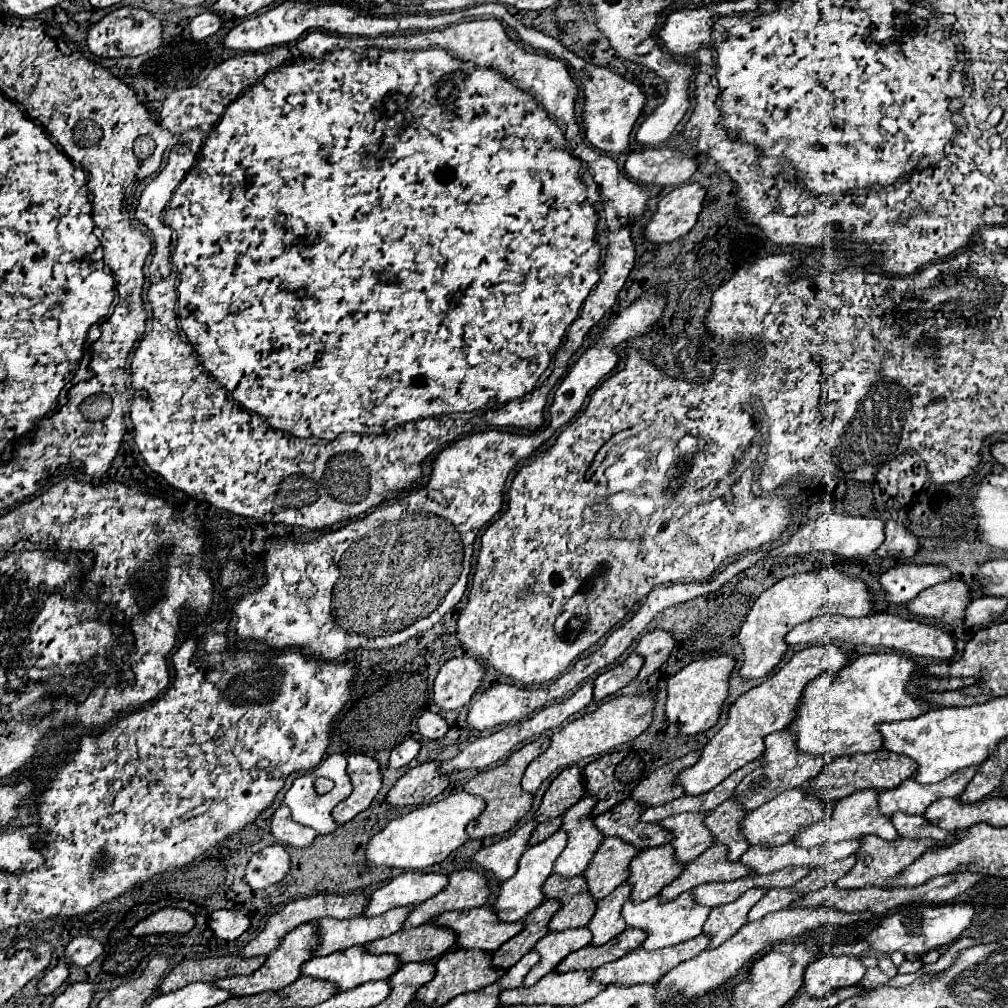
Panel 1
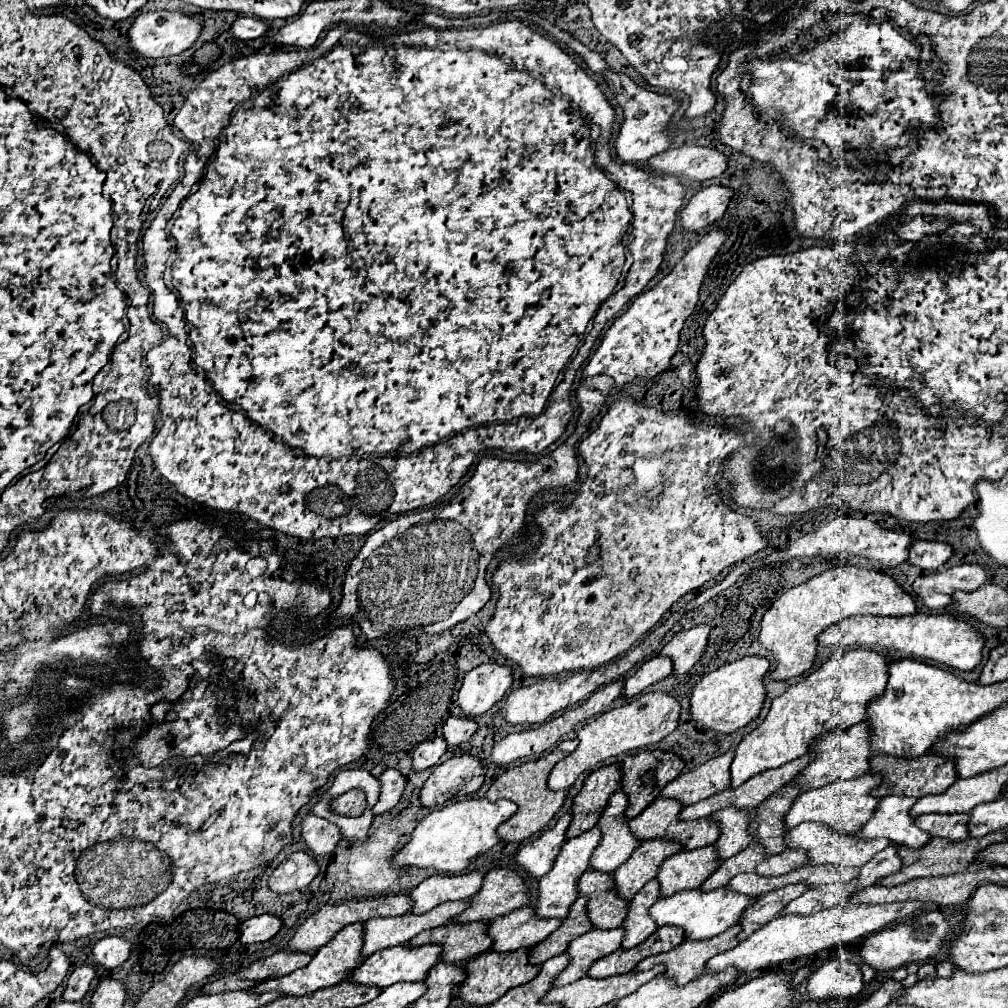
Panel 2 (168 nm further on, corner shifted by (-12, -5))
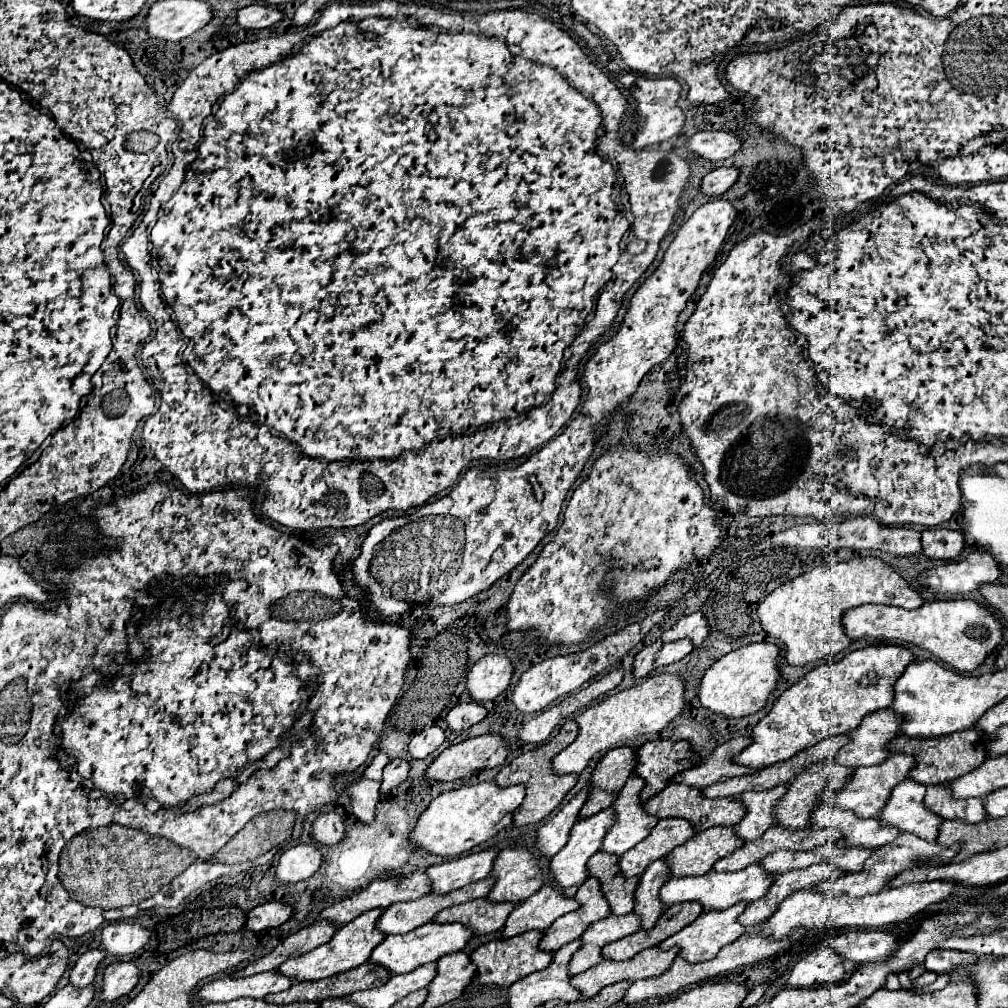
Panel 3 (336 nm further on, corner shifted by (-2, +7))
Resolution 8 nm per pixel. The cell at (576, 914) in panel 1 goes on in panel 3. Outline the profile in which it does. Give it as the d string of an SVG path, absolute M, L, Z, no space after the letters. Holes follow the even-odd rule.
M596 852L588 860L590 876L600 880L600 888L610 906L610 914L628 914L634 908L634 890L638 884L636 878L624 878L618 868L618 856Z

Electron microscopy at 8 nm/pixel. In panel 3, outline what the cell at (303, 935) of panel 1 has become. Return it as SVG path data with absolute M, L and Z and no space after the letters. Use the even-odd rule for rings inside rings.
M382 908L364 912L362 916L358 916L356 920L352 920L350 924L344 924L342 928L338 928L338 932L332 936L330 942L298 956L298 958L290 958L286 960L286 964L282 964L282 968L278 968L280 974L300 982L300 980L318 980L318 978L328 978L346 970L352 970L360 964L364 964L368 960L368 956L372 954L372 950L380 944L380 940L384 938L384 934L380 930L376 930L376 918L382 914Z

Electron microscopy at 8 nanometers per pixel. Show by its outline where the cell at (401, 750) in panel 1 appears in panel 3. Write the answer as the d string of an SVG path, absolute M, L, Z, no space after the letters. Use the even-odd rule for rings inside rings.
M430 726L422 732L418 732L412 740L410 740L410 756L412 758L426 758L428 754L432 754L440 744L444 742L444 732L438 726Z

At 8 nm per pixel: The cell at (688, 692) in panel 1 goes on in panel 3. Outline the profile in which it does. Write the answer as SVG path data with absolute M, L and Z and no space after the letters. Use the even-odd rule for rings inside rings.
M762 642L762 644L742 646L722 656L704 672L700 680L700 686L698 686L700 704L710 712L724 714L726 718L742 718L758 712L778 684L778 678L780 678L780 672L776 668L778 652L780 652L778 646Z

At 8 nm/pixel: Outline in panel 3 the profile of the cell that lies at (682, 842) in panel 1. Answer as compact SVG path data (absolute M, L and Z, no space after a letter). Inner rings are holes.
M774 786L770 790L762 790L762 792L740 792L738 796L732 796L734 800L742 802L742 806L746 808L746 816L744 820L740 820L738 824L732 826L734 834L748 842L748 840L756 840L760 838L770 826L774 826L774 816L772 816L772 806L776 804L776 800L786 792L786 786Z

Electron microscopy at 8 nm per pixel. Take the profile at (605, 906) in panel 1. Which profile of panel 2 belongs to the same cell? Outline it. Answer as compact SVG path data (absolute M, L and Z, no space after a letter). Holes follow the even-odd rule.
M650 880L630 902L628 916L624 920L626 938L622 948L634 948L644 942L652 932L656 932L656 922L650 918L650 906L660 898L660 884L658 880Z

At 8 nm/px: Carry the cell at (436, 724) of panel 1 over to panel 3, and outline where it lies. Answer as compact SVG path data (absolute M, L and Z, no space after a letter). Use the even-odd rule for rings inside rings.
M462 702L462 704L456 704L448 712L446 724L448 724L450 730L466 730L466 728L478 724L484 716L486 716L486 708L482 704Z

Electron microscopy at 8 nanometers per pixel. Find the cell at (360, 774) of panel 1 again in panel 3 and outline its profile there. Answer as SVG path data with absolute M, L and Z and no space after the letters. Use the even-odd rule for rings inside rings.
M390 760L384 768L384 774L382 774L380 792L388 792L394 786L398 786L400 782L404 782L408 776L408 770L410 770L410 766L406 760Z

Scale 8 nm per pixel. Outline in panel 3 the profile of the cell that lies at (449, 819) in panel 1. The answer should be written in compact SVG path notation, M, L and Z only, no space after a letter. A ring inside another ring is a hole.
M482 782L476 786L462 786L458 790L444 792L434 798L420 814L414 830L410 832L410 842L442 858L462 856L504 830L512 822L512 812L522 800L524 786L498 788L494 782Z

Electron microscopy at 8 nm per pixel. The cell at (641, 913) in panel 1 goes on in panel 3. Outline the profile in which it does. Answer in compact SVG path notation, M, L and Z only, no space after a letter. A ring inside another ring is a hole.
M750 864L738 872L708 872L702 876L688 876L688 878L670 878L660 892L660 900L666 906L682 904L682 902L698 902L704 912L712 910L726 910L738 902L754 902L766 894L772 884L772 876L762 872L758 864Z

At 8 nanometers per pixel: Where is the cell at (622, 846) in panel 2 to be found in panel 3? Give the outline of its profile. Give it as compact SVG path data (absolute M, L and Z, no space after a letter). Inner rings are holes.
M630 776L630 780L618 792L612 808L618 812L618 820L614 820L610 832L606 832L606 840L602 840L602 850L610 854L624 854L634 844L642 842L648 832L654 828L658 818L642 812L642 804L638 794L642 790L644 780L638 776Z

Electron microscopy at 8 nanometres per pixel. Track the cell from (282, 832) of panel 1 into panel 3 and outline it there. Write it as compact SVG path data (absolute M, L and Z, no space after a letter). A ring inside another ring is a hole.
M336 812L320 814L312 824L312 836L318 844L326 844L326 846L340 842L344 836L342 818Z

